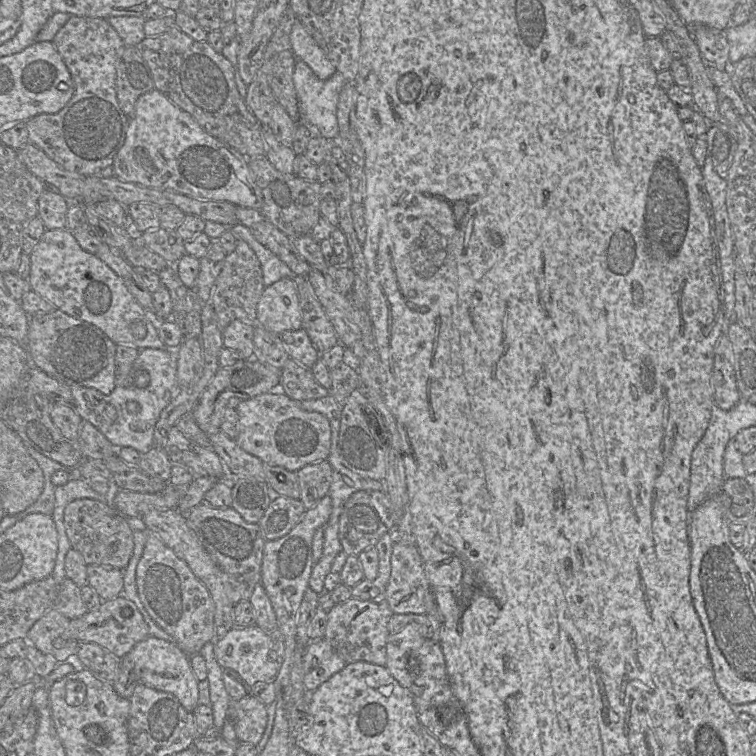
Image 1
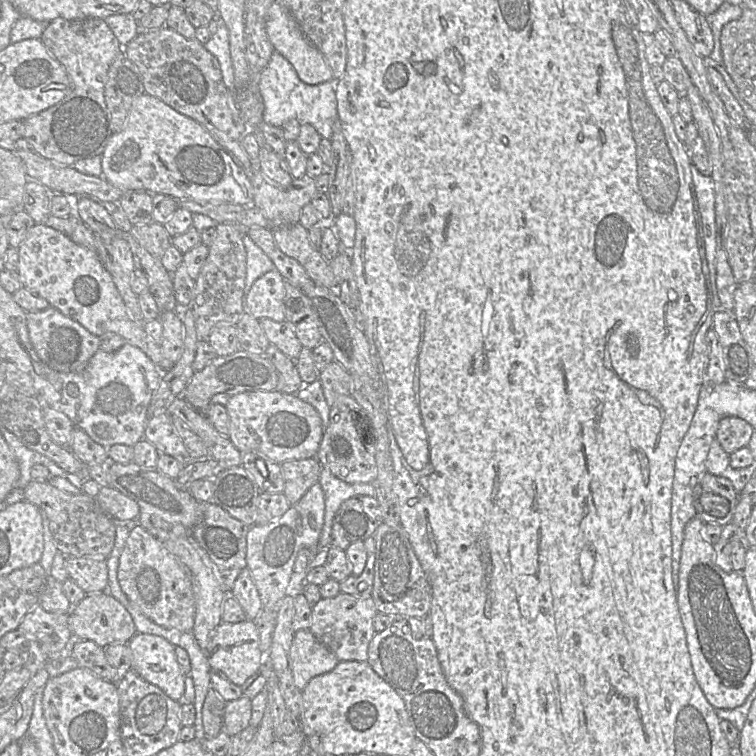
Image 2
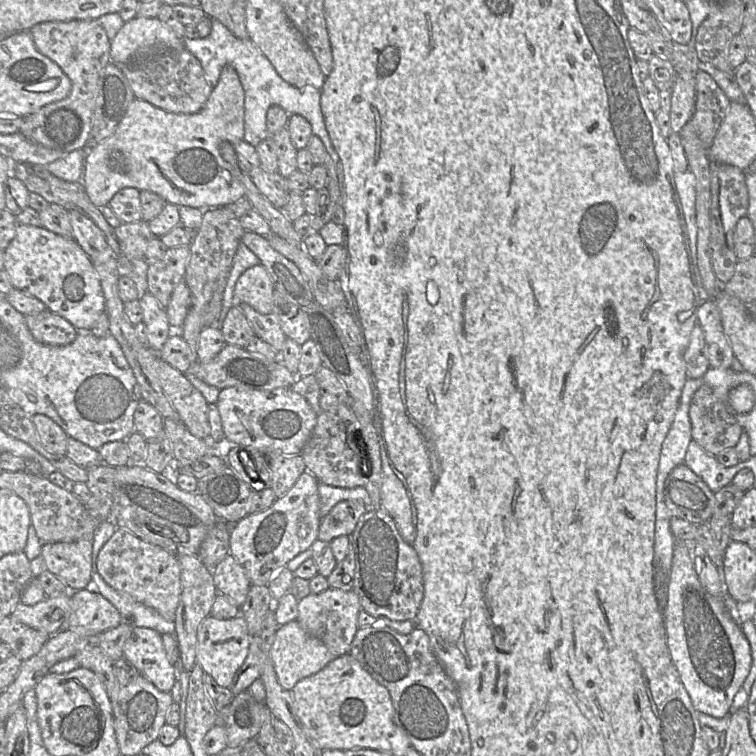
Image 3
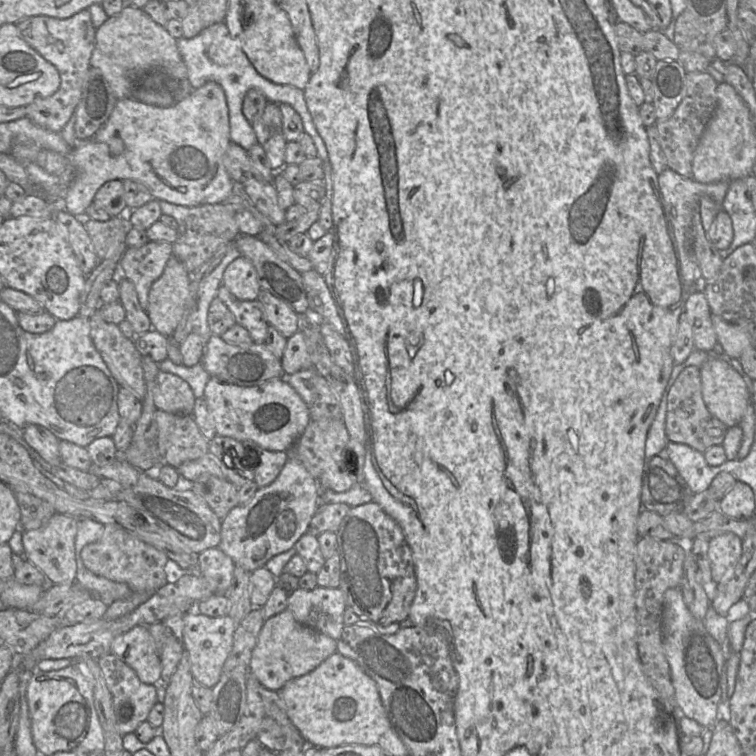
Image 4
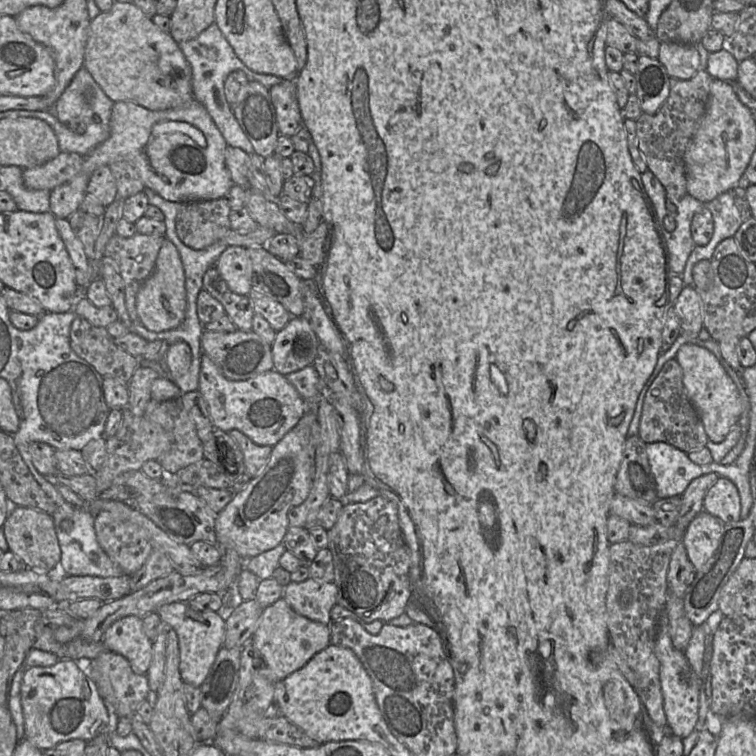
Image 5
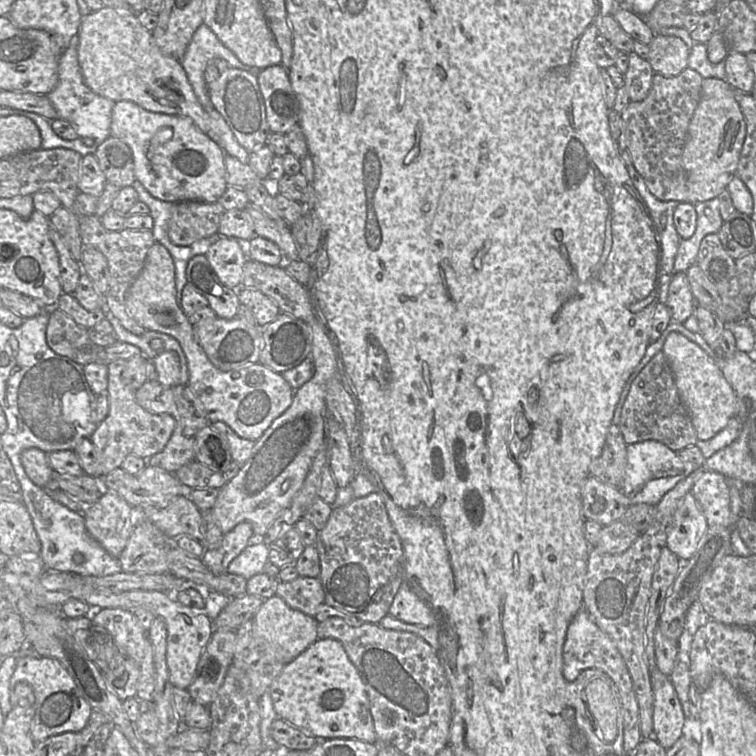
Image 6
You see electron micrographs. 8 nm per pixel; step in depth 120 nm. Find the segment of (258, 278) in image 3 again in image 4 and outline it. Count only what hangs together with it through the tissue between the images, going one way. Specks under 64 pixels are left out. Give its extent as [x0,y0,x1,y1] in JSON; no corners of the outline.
[222,256,261,301]

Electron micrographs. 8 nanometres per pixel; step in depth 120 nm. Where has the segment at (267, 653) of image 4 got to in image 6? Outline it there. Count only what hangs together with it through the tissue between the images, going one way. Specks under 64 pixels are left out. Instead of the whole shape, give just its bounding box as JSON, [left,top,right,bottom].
[252,595,318,665]

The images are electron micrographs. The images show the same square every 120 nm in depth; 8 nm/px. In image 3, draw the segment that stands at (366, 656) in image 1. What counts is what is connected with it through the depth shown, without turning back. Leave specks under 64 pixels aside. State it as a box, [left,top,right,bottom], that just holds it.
[297,588,361,657]

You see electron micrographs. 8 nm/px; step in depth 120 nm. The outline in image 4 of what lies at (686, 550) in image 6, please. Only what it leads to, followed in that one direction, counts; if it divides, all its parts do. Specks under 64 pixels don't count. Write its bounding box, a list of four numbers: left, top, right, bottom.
[707,533,741,581]

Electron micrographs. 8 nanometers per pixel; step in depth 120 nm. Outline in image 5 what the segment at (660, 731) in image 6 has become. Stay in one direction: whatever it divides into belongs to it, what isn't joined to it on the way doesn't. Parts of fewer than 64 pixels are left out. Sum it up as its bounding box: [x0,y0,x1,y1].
[655,612,702,739]

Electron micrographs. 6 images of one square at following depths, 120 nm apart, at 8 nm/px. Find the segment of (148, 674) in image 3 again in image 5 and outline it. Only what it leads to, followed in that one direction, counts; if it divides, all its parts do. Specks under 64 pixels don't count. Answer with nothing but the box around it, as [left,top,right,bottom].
[102,616,153,676]

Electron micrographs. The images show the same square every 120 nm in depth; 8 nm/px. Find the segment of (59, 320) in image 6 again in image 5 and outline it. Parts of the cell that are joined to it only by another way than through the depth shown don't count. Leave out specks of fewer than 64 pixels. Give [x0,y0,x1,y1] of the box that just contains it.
[70,316,141,383]

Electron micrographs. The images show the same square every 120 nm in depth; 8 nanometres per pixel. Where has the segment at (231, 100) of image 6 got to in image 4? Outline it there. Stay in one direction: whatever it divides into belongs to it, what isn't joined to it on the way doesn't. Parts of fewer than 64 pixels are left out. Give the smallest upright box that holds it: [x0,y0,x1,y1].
[249,101,287,172]

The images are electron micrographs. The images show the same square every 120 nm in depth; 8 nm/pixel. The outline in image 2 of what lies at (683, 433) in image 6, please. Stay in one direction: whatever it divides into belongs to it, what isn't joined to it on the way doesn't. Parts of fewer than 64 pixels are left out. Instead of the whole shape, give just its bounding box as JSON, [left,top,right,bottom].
[716,417,753,454]

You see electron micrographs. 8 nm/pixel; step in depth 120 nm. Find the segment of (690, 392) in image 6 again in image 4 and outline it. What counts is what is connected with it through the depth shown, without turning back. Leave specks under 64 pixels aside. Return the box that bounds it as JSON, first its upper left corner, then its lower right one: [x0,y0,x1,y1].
[700,354,749,428]

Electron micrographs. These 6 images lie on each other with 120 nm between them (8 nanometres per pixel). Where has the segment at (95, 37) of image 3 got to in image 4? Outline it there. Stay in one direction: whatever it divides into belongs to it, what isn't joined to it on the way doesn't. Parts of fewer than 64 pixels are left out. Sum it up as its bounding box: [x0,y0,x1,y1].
[15,9,96,133]

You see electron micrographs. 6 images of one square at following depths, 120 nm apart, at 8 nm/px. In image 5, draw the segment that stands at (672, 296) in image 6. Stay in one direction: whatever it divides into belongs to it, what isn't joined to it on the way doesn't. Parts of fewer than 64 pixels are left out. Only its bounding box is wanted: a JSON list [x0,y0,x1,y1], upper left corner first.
[674,285,703,336]

